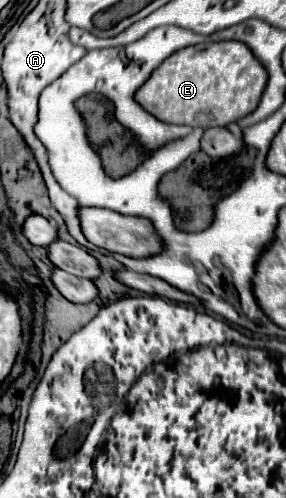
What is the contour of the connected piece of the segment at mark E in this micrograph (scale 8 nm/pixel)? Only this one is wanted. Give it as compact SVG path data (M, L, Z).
M240 41L204 43L170 55L136 93L136 101L154 117L174 125L200 129L226 127L250 115L268 85L266 67Z

